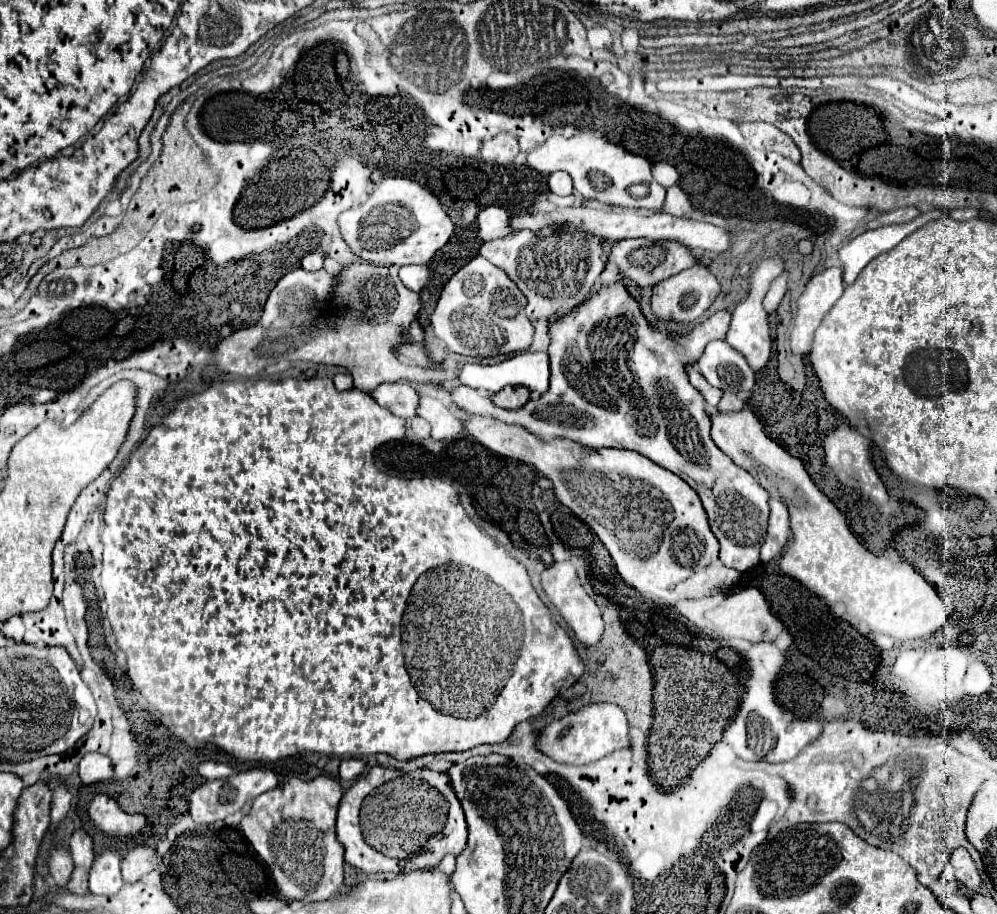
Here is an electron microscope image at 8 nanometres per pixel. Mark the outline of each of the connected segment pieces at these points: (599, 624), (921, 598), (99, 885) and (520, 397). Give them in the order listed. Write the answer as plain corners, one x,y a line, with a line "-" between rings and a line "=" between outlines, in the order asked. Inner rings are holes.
561,561
561,563
555,563
551,565
549,569
543,571
541,575
541,585
543,585
543,591
547,593
549,601
557,607
557,611
561,613
561,617
565,619
565,623
573,629
577,641
585,647
595,647
599,641
601,641
601,635
603,635
603,629
605,629
605,623
603,623
603,617
601,617
601,609
597,607
597,603
585,593
583,585
579,583
579,577
575,573
575,565
571,561
=
741,409
733,413
717,411
711,413
709,417
711,417
711,437
715,445
725,455
729,455
735,465
749,471
771,497
779,497
789,509
793,539
789,541
787,549
779,559
779,567
785,575
797,579
803,587
809,587
809,591
817,593
821,599
825,599
825,603
829,605
833,603
831,605
833,611
841,611
835,609
839,607
835,603
841,601
843,607
849,609
847,613
851,615
853,625
867,623
867,613
869,613
869,621
877,617
877,621
881,621
881,627
887,631
887,639
891,641
917,641
921,637
937,633
945,625
945,621
949,619
949,609
943,603
941,595
937,595
937,591
933,591
933,587
929,587
929,583
925,583
925,579
897,553
877,557
867,547
863,547
847,527
845,515
815,487
803,463
797,457
791,457
783,447
779,447
775,441
771,441
765,435
763,425
759,423
759,419
753,415
751,409
=
103,851
95,857
91,873
89,873
89,891
97,891
101,895
111,895
119,891
123,885
121,877
121,857
117,851
=
503,387
499,393
491,395
491,401
503,409
519,409
529,401
527,387

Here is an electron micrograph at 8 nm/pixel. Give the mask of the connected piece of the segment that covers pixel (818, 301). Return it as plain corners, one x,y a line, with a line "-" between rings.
831,267
823,273
815,275
797,301
795,327
791,333
791,351
799,355
807,355
811,351
813,333
819,327
825,313
833,307
833,303
843,295
845,281
843,269

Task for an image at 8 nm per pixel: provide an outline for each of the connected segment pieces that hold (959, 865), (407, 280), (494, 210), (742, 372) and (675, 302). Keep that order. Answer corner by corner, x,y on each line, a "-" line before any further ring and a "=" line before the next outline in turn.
955,849
951,855
951,867
953,867
953,875
959,883
967,885
969,889
979,889
981,885
981,877
977,873
977,865
973,861
973,857
969,855
967,849
=
407,265
403,267
403,283
411,291
421,291
429,281
429,269
425,265
=
489,205
479,211
477,225
479,225
479,237
483,241
493,241
499,237
507,237
513,233
513,229
507,223
509,213
505,207
499,205
=
711,341
705,347
705,353
699,359
699,371
723,393
751,391
755,387
755,371
727,341
=
695,265
655,285
653,297
651,297
651,309
653,309
653,315
661,321
673,321
677,325
687,327
711,307
711,303
717,299
719,293
721,293
721,287
717,279
709,273
709,269
703,265

